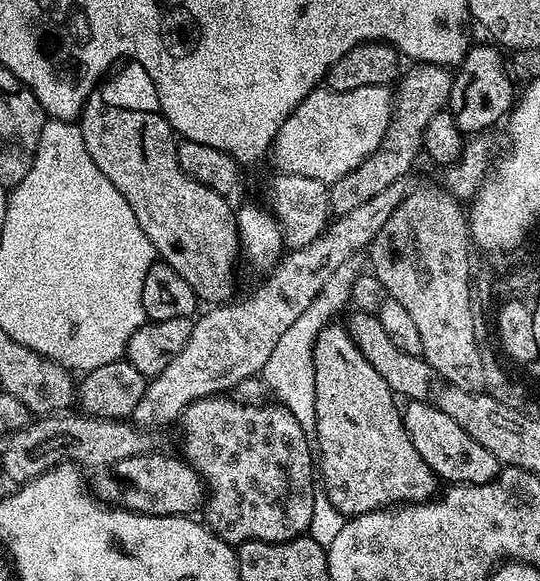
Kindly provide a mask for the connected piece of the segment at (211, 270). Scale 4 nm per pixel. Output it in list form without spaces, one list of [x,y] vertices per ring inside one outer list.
[[[92,95],[83,104],[77,124],[85,139],[89,159],[93,159],[101,175],[105,175],[105,179],[125,195],[125,203],[133,207],[133,215],[137,215],[141,231],[149,235],[149,243],[153,243],[158,260],[173,267],[173,271],[193,287],[200,302],[208,301],[206,304],[211,307],[230,302],[231,292],[235,289],[235,264],[241,261],[239,218],[224,194],[197,183],[197,179],[181,171],[181,163],[177,159],[177,134],[162,113],[121,111],[121,107],[109,107],[98,96]]]

